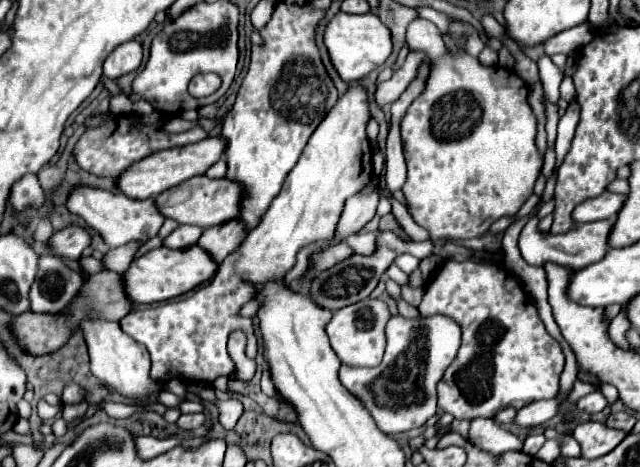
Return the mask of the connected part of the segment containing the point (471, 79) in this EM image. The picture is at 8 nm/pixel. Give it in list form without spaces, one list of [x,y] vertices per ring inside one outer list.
[[[427,19],[409,23],[405,42],[410,51],[425,51],[431,59],[425,91],[409,105],[401,119],[401,141],[407,161],[407,183],[403,193],[409,203],[409,213],[433,239],[477,237],[499,217],[515,215],[521,209],[533,193],[535,179],[543,167],[543,159],[535,147],[537,121],[527,103],[527,87],[509,69],[499,65],[485,67],[477,57],[467,53],[453,55],[445,47],[441,31]]]

